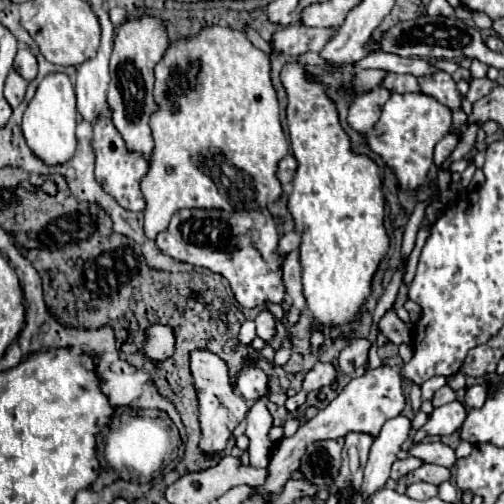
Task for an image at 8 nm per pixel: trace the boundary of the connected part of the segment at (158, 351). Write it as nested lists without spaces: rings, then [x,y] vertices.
[[[154,325],[148,329],[146,339],[146,353],[154,361],[164,361],[174,353],[174,333],[170,327]]]

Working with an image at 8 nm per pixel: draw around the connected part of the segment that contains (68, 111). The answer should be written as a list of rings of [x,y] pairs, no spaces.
[[[48,73],[38,85],[22,119],[22,131],[30,149],[48,165],[64,163],[76,149],[76,95],[74,85],[66,73]]]

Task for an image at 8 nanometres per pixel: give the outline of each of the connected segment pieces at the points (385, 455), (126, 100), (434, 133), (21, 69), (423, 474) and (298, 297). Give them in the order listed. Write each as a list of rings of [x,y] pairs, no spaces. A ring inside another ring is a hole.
[[[398,415],[384,423],[380,435],[374,439],[370,449],[370,459],[364,469],[364,489],[366,495],[382,489],[390,477],[390,467],[396,461],[396,453],[402,443],[408,439],[410,421],[404,415]]]
[[[140,15],[134,19],[124,21],[116,29],[114,49],[110,55],[110,89],[108,89],[108,105],[112,109],[112,119],[116,129],[122,133],[126,147],[130,151],[144,153],[150,159],[152,153],[152,135],[148,127],[148,117],[156,111],[156,103],[152,99],[154,87],[154,65],[162,59],[164,51],[168,49],[168,33],[166,33],[166,19],[154,15]]]
[[[392,93],[392,97],[388,99],[388,103],[382,109],[380,121],[376,123],[376,127],[372,131],[366,133],[366,139],[368,139],[370,149],[374,153],[378,153],[390,167],[394,167],[400,185],[404,189],[416,189],[422,183],[426,183],[426,173],[428,173],[428,169],[432,165],[434,145],[450,131],[450,127],[452,127],[452,111],[446,105],[438,103],[436,99],[432,99],[432,97],[424,95],[424,93],[406,93],[406,95]]]
[[[20,47],[18,53],[16,53],[16,59],[14,59],[14,69],[26,79],[26,81],[32,81],[38,73],[38,65],[36,65],[36,57],[30,53],[28,47]]]
[[[424,463],[422,467],[418,467],[406,475],[406,487],[410,487],[412,483],[418,483],[418,481],[440,485],[442,481],[448,481],[448,479],[450,479],[450,469]]]
[[[298,249],[290,251],[286,257],[284,257],[284,263],[282,263],[282,269],[284,269],[284,285],[286,285],[286,295],[292,303],[290,311],[288,311],[288,325],[296,323],[298,321],[298,315],[300,311],[306,307],[306,299],[302,295],[302,265],[300,265],[300,253]]]

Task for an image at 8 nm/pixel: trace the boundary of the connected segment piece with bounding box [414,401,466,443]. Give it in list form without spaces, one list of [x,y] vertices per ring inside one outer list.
[[[458,401],[436,407],[430,413],[426,425],[416,431],[414,441],[418,443],[418,441],[422,441],[424,437],[430,437],[430,435],[440,435],[440,437],[442,435],[452,435],[454,431],[458,431],[462,427],[464,419],[466,419],[466,407]]]

